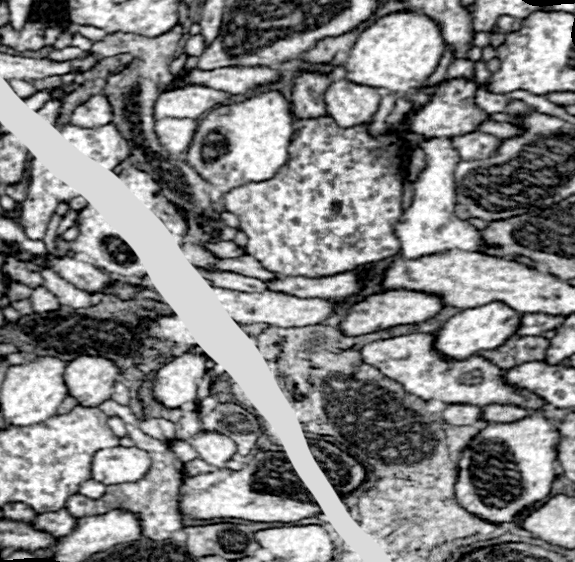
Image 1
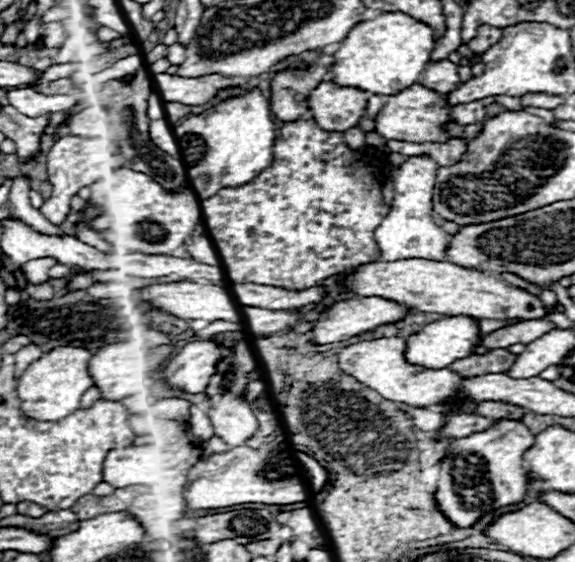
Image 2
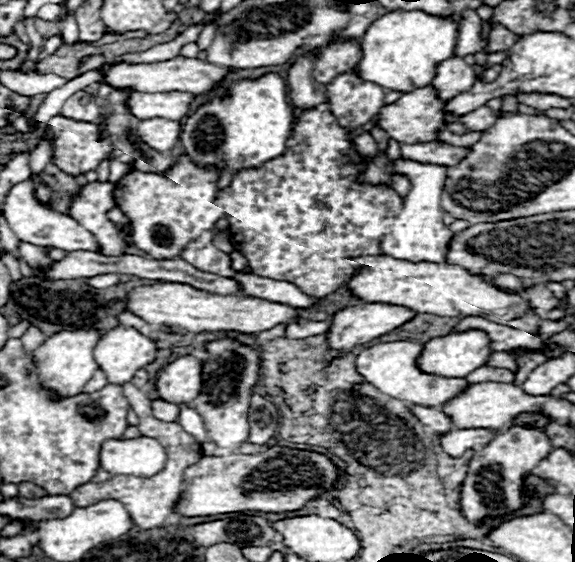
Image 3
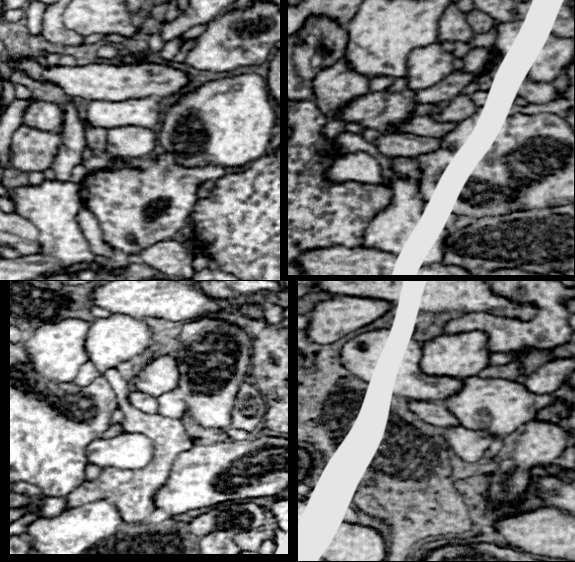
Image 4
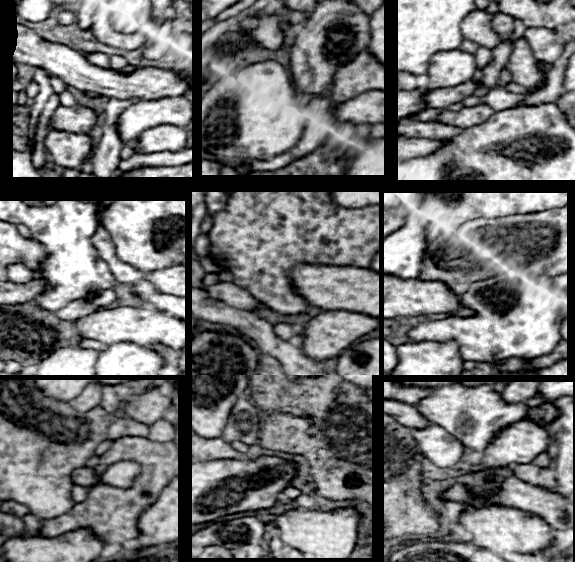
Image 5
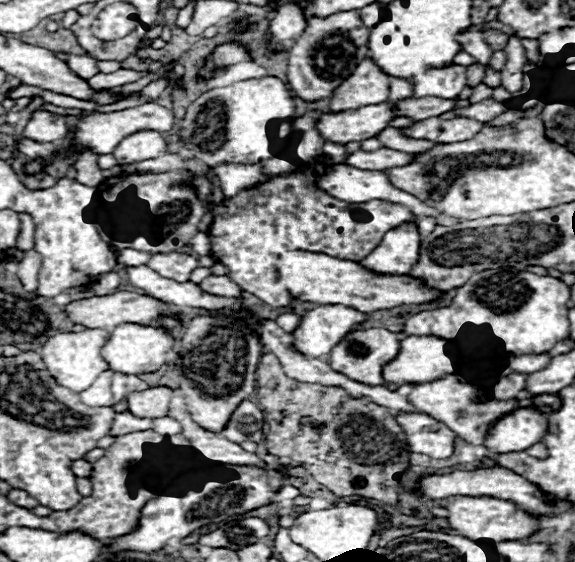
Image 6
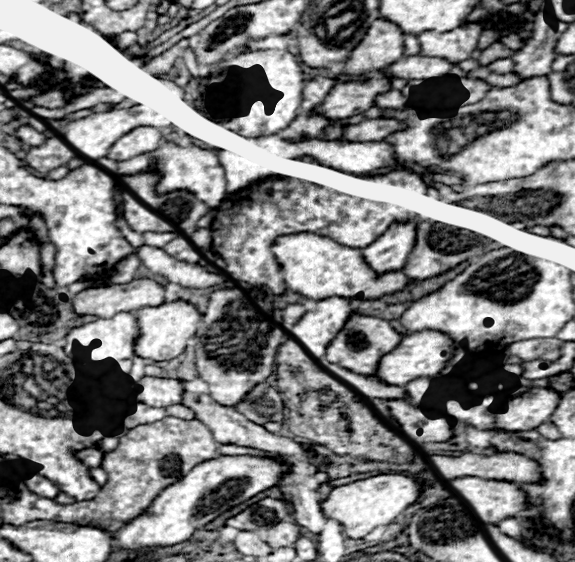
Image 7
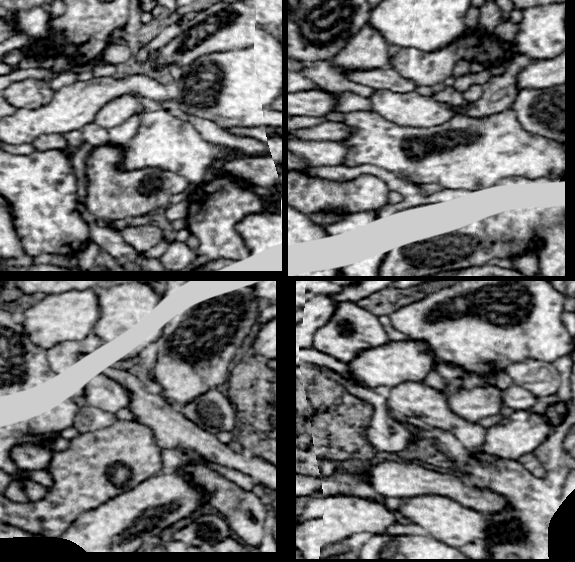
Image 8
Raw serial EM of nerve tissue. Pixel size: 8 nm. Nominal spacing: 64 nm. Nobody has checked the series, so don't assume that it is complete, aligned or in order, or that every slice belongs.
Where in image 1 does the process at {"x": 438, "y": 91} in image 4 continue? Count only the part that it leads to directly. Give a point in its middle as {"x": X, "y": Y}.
{"x": 554, "y": 51}

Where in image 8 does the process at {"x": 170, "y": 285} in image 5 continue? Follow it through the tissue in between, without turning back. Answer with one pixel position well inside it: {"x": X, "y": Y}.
{"x": 142, "y": 238}

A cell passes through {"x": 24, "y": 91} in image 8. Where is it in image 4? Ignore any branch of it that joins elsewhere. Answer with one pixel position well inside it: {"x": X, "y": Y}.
{"x": 43, "y": 116}

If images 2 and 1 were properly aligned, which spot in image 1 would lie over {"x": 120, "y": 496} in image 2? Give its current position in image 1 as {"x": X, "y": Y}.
{"x": 110, "y": 495}

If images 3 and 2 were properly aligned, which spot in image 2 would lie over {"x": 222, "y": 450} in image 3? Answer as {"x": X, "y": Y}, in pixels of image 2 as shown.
{"x": 226, "y": 444}

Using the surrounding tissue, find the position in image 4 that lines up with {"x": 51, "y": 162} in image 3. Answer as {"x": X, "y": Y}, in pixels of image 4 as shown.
{"x": 10, "y": 167}

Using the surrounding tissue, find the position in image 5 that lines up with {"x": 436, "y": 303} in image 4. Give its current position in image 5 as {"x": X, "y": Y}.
{"x": 415, "y": 308}

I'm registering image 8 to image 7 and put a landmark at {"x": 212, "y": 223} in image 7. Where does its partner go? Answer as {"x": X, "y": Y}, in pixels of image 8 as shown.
{"x": 189, "y": 198}

